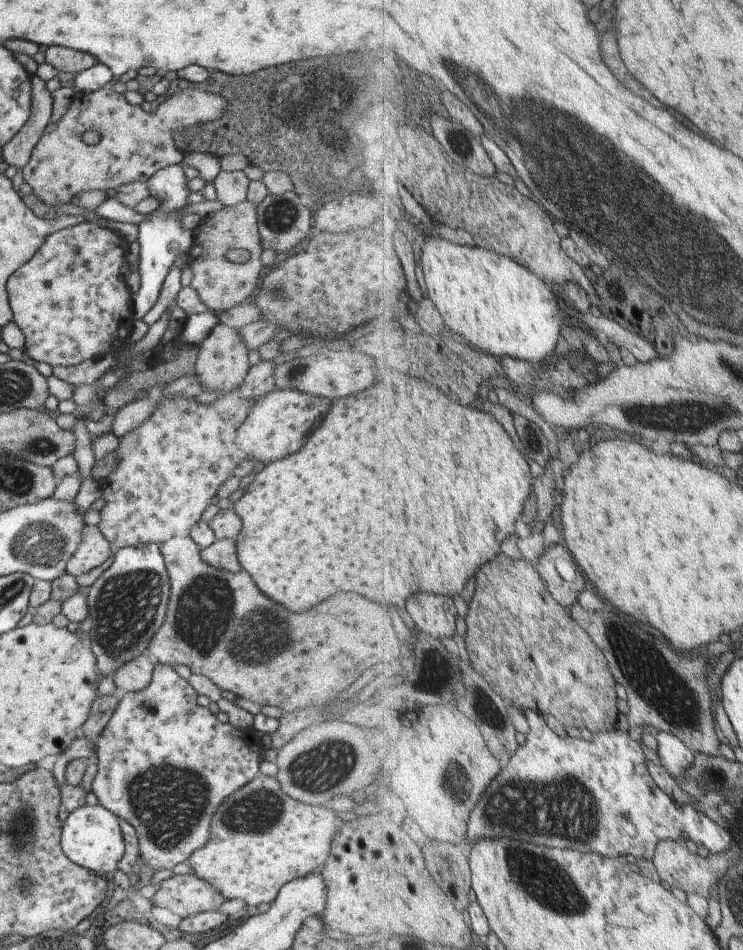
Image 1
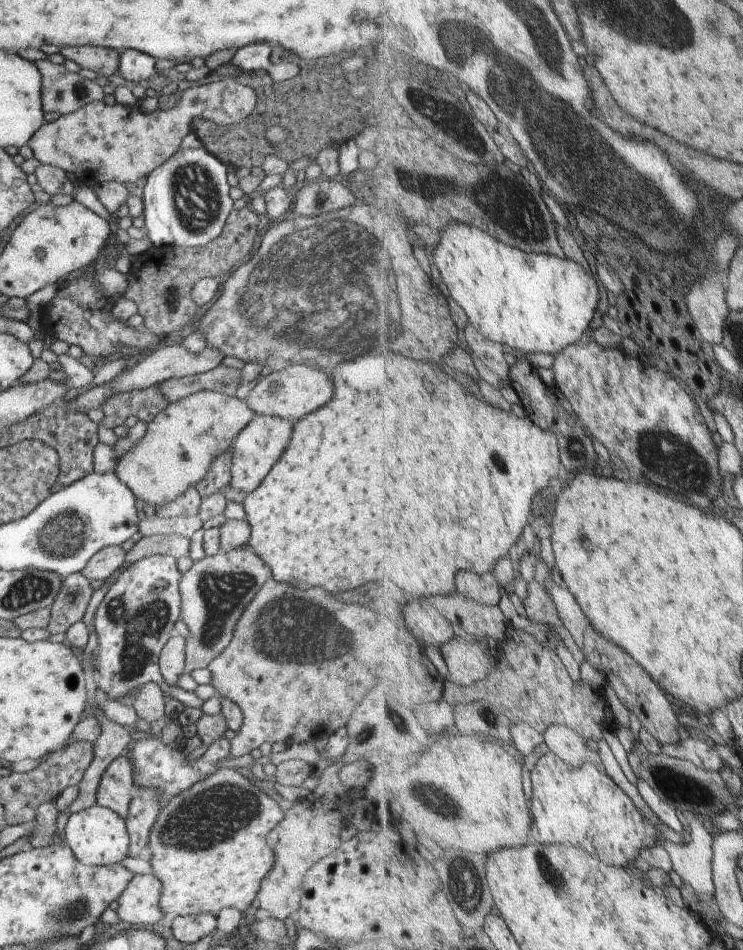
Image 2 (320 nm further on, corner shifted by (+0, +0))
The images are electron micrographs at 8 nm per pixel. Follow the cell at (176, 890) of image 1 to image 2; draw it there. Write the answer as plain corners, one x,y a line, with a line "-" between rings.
133,875
123,892
117,897
117,908
114,911
121,922
127,922
133,926
148,927
149,924
159,924
158,920
164,914
158,907
159,895
160,884
153,875

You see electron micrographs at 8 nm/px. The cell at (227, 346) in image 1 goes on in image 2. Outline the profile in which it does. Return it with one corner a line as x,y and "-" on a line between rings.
217,391
194,392
169,403
155,414
150,422
146,423
144,437
118,456
114,473
133,493
134,498
139,500
139,504
149,504
154,507
173,502
177,497
195,488
196,484
206,477
211,463
232,446
238,432
250,422
254,415
243,400
236,399
234,396
224,395

